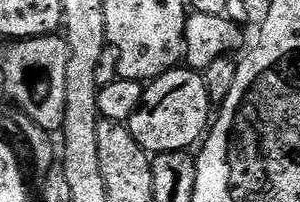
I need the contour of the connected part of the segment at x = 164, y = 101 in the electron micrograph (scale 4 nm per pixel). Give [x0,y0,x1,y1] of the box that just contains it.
[126,67,210,154]

